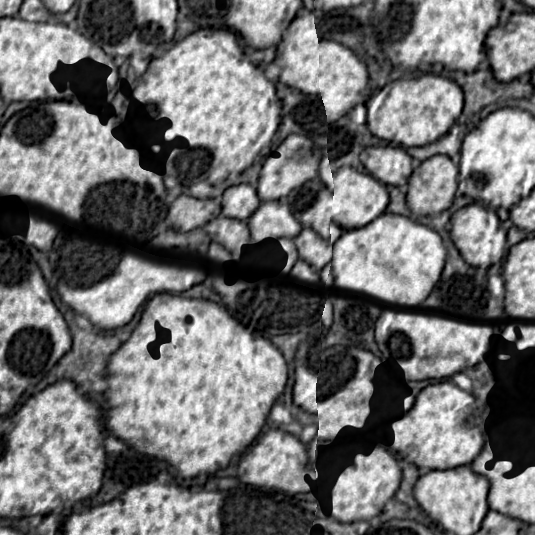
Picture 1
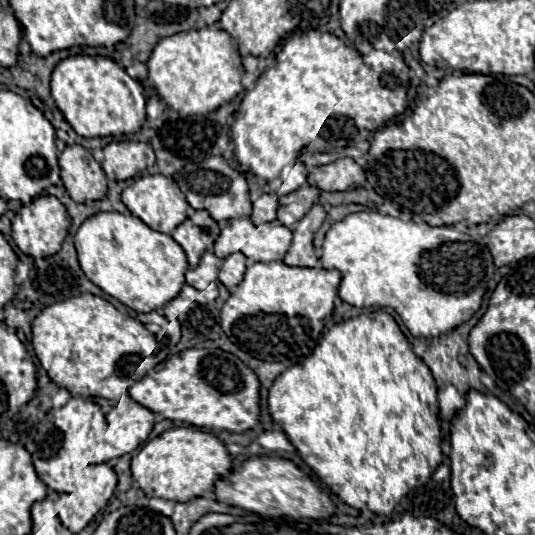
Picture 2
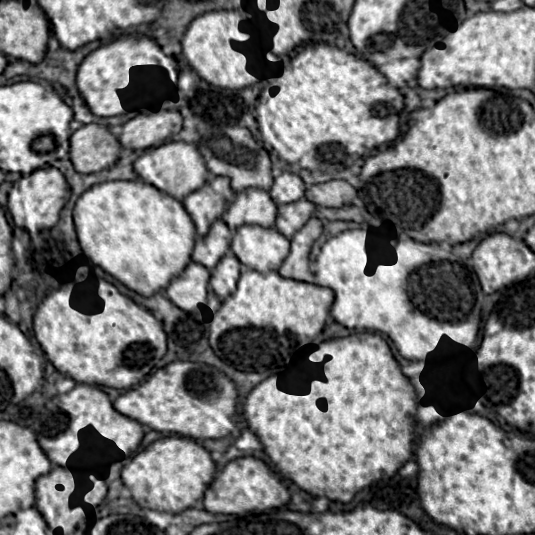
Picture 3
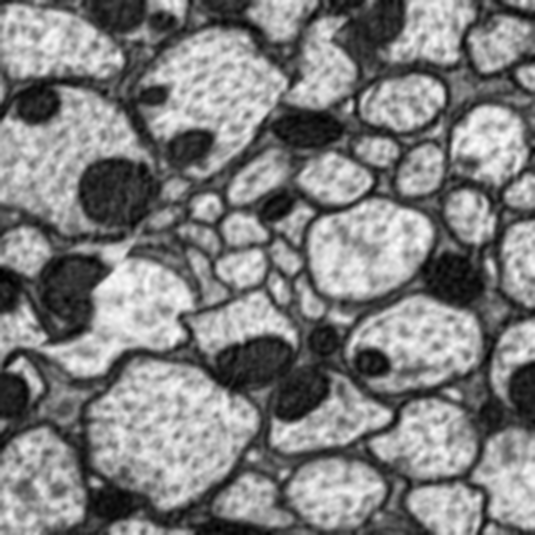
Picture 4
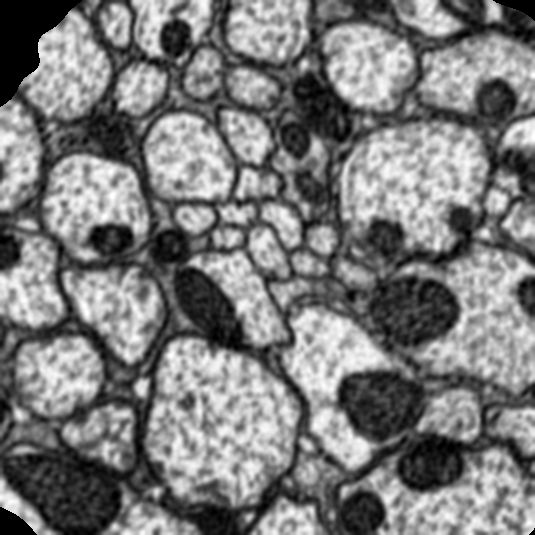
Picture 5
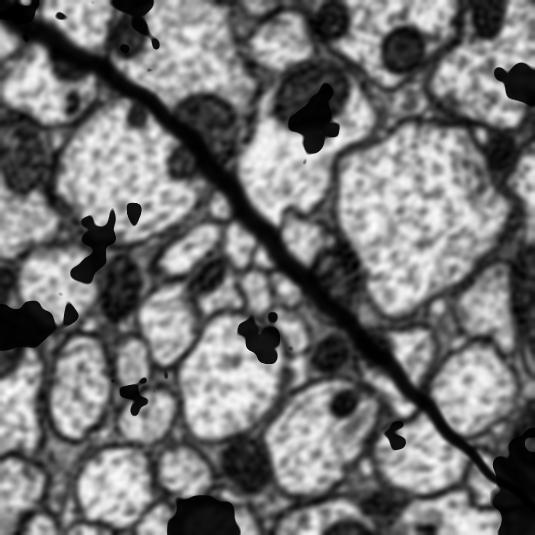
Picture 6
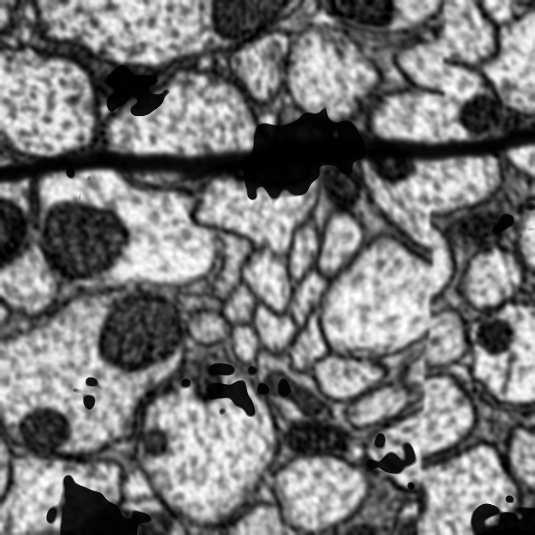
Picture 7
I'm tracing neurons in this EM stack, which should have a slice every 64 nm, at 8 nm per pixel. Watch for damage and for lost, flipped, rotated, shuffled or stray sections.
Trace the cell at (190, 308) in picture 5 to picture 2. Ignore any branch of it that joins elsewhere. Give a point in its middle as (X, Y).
(275, 312)

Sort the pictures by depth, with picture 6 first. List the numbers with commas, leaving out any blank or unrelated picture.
6, 4, 1, 2, 3, 7, 5

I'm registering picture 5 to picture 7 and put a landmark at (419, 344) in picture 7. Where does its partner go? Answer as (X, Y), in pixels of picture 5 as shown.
(191, 106)

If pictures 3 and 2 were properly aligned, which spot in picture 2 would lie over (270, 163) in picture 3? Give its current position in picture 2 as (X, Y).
(248, 186)

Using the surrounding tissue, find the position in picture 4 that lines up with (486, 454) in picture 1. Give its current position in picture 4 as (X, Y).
(483, 467)

